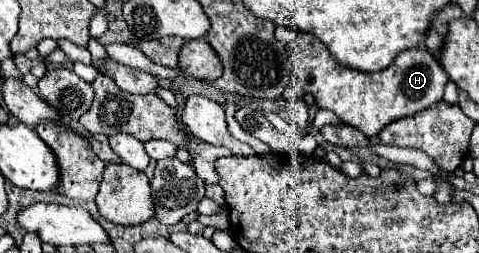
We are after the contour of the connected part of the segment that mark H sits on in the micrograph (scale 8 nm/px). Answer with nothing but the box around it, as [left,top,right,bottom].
[302,35,448,137]

